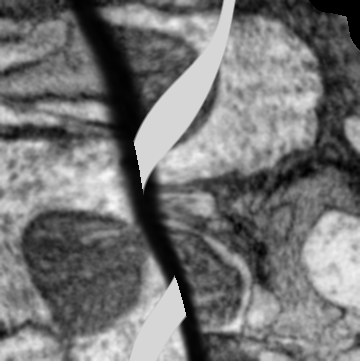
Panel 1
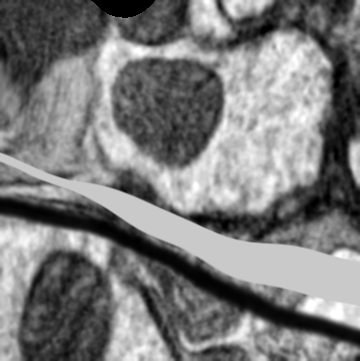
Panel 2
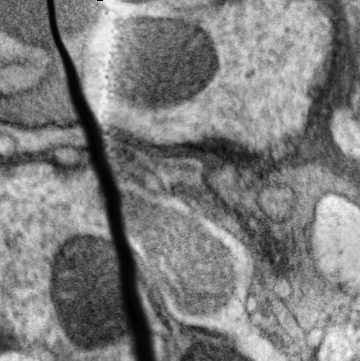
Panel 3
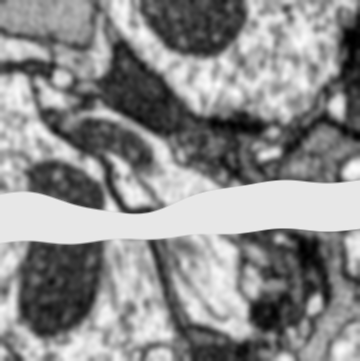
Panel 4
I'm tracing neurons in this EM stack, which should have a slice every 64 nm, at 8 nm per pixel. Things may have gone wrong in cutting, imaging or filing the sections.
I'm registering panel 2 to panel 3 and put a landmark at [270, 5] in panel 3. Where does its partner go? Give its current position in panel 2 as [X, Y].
[280, 49]

